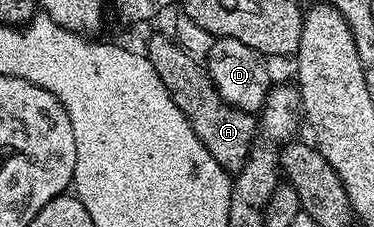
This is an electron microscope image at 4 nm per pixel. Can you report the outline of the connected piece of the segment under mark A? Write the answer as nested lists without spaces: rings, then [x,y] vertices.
[[[173,35],[152,37],[144,47],[144,54],[152,62],[152,70],[160,74],[160,82],[164,82],[164,90],[168,90],[172,102],[180,106],[180,114],[188,118],[188,126],[196,130],[196,138],[204,142],[204,150],[208,150],[226,172],[236,174],[240,171],[260,136],[255,113],[224,102],[206,71],[205,63],[182,48]]]

